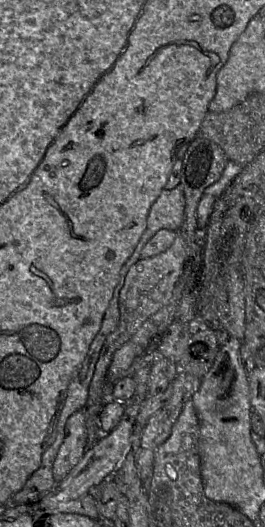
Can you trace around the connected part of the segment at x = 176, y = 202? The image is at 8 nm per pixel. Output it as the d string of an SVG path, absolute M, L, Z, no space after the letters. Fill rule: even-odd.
M182 185L160 193L151 206L147 217L147 226L143 232L133 254L129 257L120 271L117 286L123 287L125 276L133 264L140 260L140 255L145 244L161 229L178 231L184 221L185 196Z

